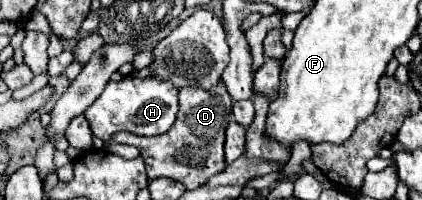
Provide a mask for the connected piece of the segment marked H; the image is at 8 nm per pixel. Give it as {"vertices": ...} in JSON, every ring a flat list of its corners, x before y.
{"vertices":[[124,77,122,81,108,81,102,95,86,109,86,119,94,137,102,141,112,141,112,135,118,131,128,131,134,135,154,137,166,133,178,113,178,87,170,85,170,81,158,81,156,77]]}

